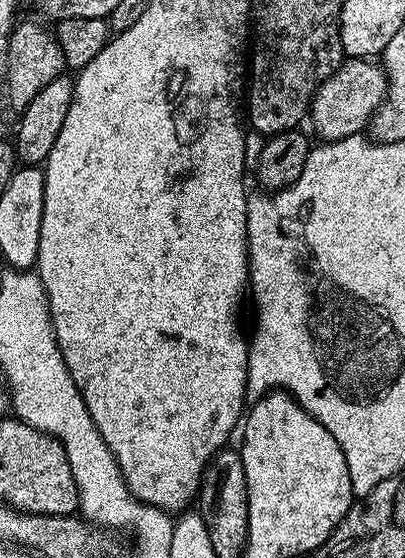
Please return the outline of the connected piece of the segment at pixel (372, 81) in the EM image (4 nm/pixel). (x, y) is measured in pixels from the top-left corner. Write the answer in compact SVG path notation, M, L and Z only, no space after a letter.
M346 59L334 73L318 87L309 106L308 120L313 120L313 129L322 142L338 141L356 137L368 126L375 111L385 101L389 81L384 68L373 59Z

